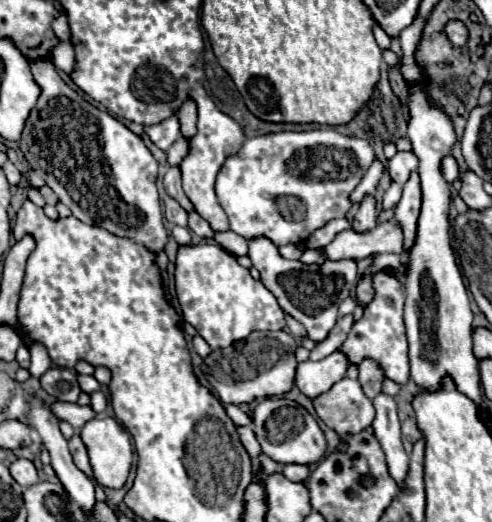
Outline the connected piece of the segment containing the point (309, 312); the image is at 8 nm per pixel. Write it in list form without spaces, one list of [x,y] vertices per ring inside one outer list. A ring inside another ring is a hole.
[[[266,237],[248,239],[248,257],[252,259],[252,265],[260,271],[260,281],[264,283],[264,287],[270,289],[278,299],[282,311],[290,313],[296,321],[300,321],[312,341],[322,341],[336,325],[338,305],[352,293],[352,287],[356,287],[360,279],[356,271],[356,261],[324,261],[322,265],[304,265],[300,261],[288,261]]]

